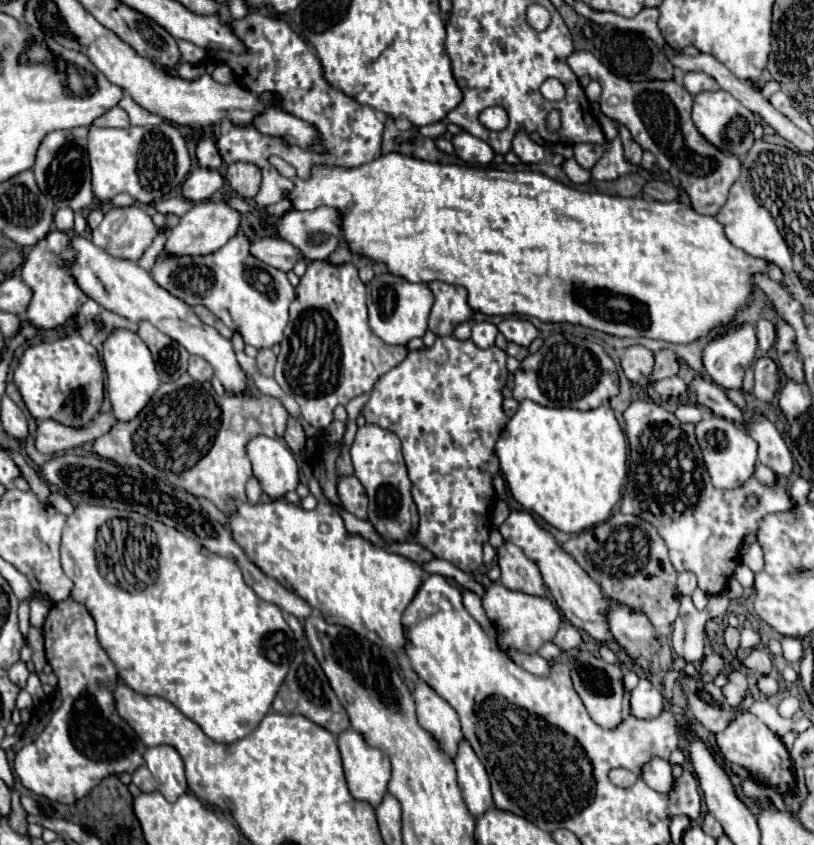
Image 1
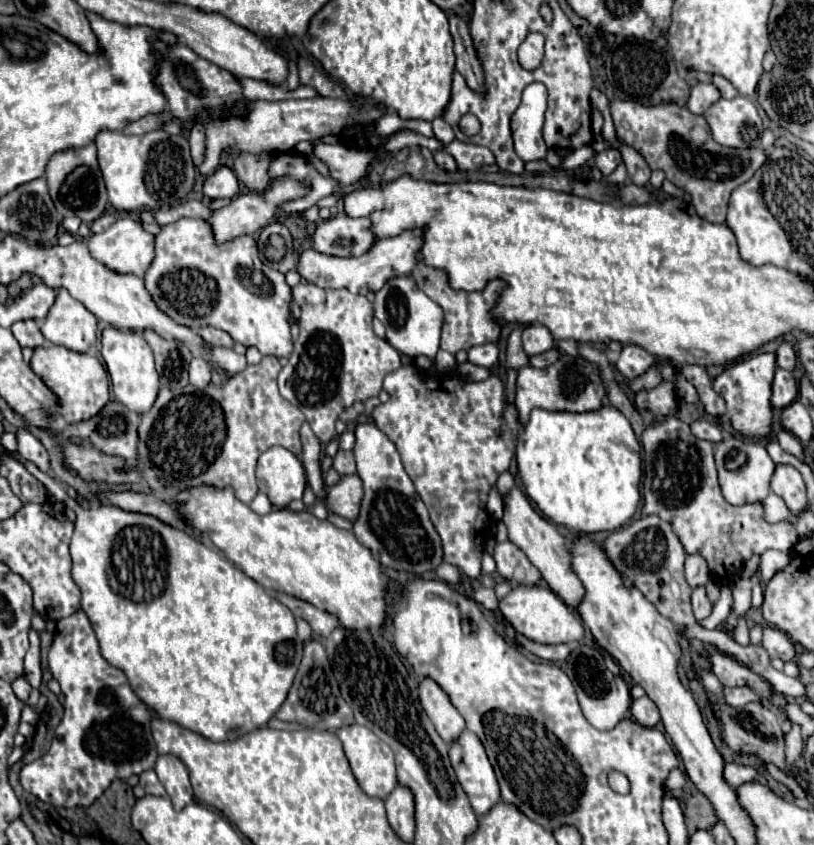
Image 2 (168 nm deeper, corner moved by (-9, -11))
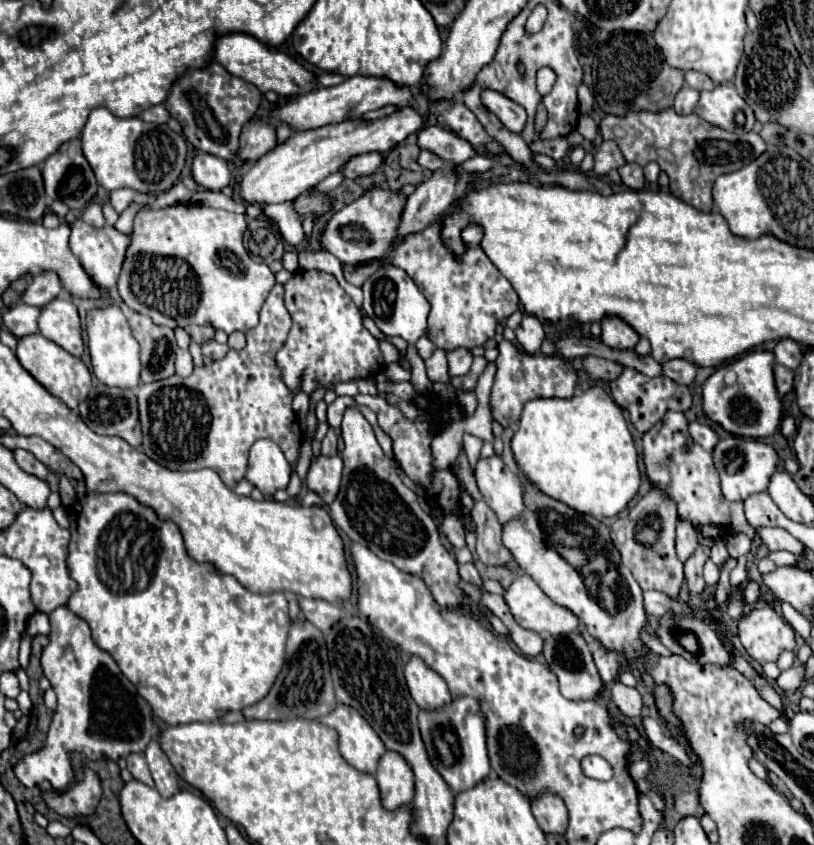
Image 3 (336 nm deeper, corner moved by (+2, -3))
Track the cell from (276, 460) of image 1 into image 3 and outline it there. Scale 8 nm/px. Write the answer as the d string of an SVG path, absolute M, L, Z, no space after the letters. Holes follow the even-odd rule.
M258 439L248 457L246 479L258 487L264 495L272 495L278 489L286 489L292 467L286 461L282 449L270 439Z

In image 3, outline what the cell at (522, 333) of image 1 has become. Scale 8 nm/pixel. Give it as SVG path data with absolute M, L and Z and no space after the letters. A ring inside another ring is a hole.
M526 313L520 327L516 329L516 339L526 349L526 353L536 353L544 339L544 329L542 329L542 323L538 321L538 317Z

